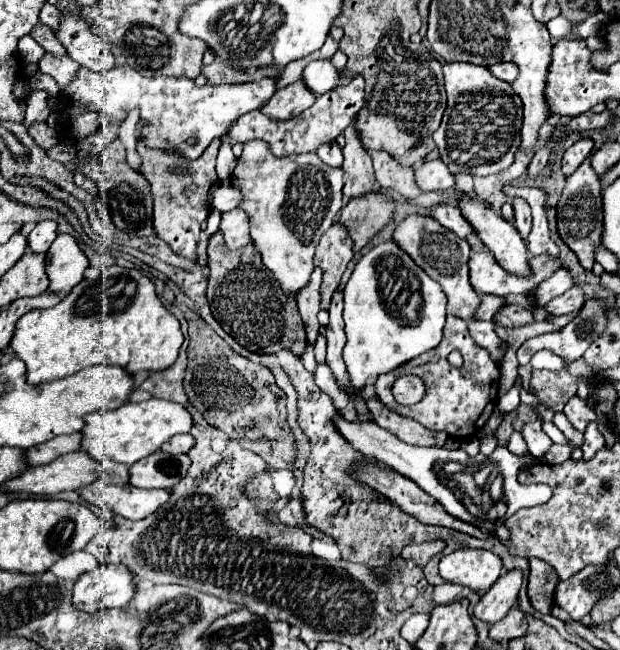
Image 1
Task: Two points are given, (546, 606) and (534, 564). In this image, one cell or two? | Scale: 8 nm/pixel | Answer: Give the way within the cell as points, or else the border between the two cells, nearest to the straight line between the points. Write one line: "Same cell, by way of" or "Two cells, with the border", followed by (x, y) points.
Same cell, by way of (539, 585)

